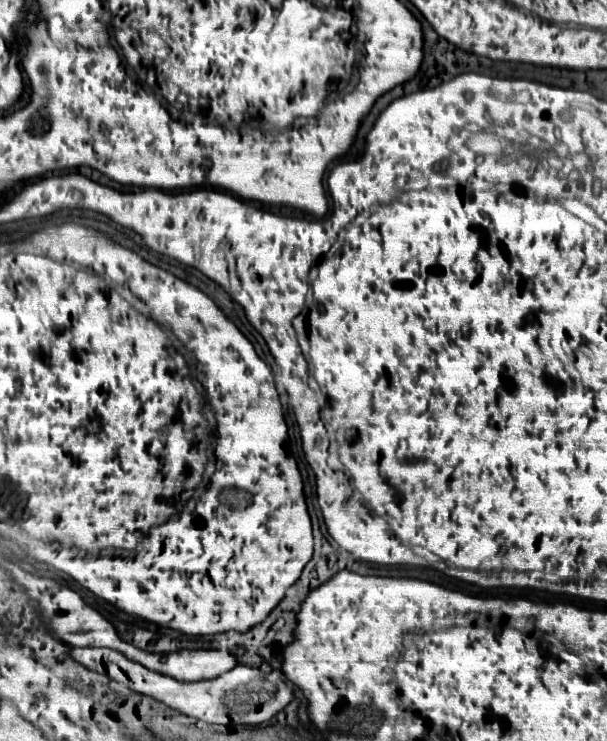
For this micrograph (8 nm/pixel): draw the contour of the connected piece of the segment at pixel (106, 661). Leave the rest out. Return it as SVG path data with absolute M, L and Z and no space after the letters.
M72 649L70 655L82 663L84 667L96 671L96 673L106 673L110 679L118 681L120 685L138 691L142 695L160 699L164 705L206 721L206 723L222 723L222 715L230 719L232 725L260 725L270 721L274 715L278 715L292 699L294 691L288 681L284 681L282 673L264 673L260 669L248 667L248 665L236 665L232 671L222 673L216 679L206 679L206 681L194 681L194 683L184 683L176 681L174 677L156 673L136 661L126 659L122 653L112 651L112 649Z

